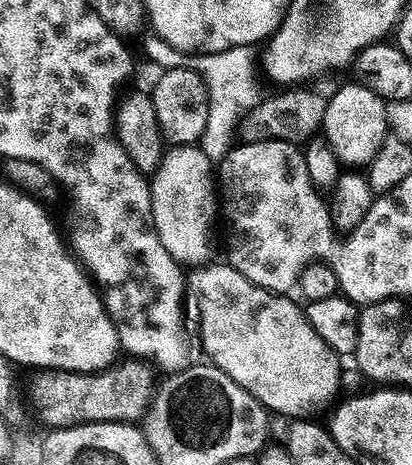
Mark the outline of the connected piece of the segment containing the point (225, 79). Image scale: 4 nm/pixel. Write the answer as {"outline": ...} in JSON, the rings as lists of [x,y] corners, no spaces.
{"outline":[[[149,32],[143,46],[148,58],[157,62],[161,68],[189,67],[204,79],[208,90],[207,126],[199,141],[199,147],[212,162],[219,162],[232,147],[230,141],[235,136],[240,120],[261,99],[257,90],[255,70],[257,71],[257,54],[250,46],[229,47],[223,51],[185,53],[171,47],[165,40]]]}

